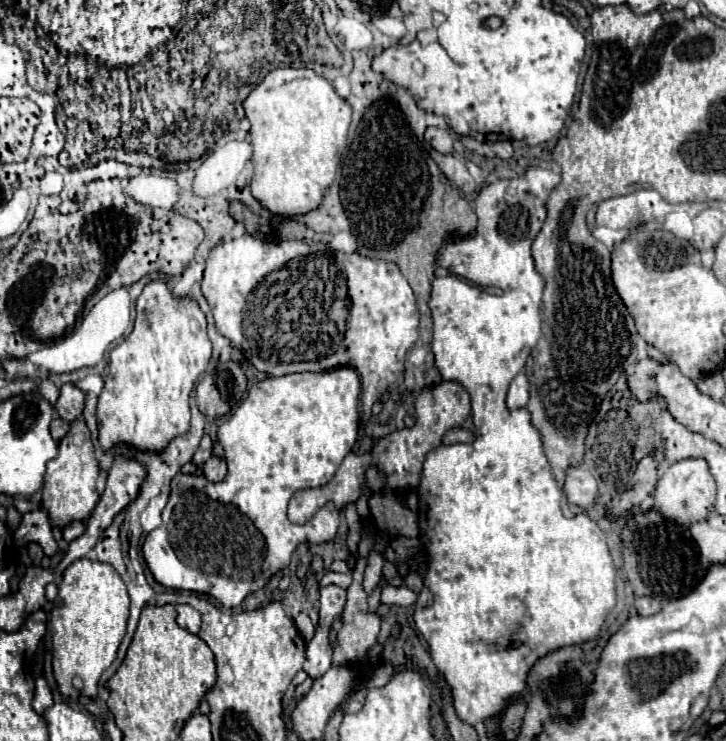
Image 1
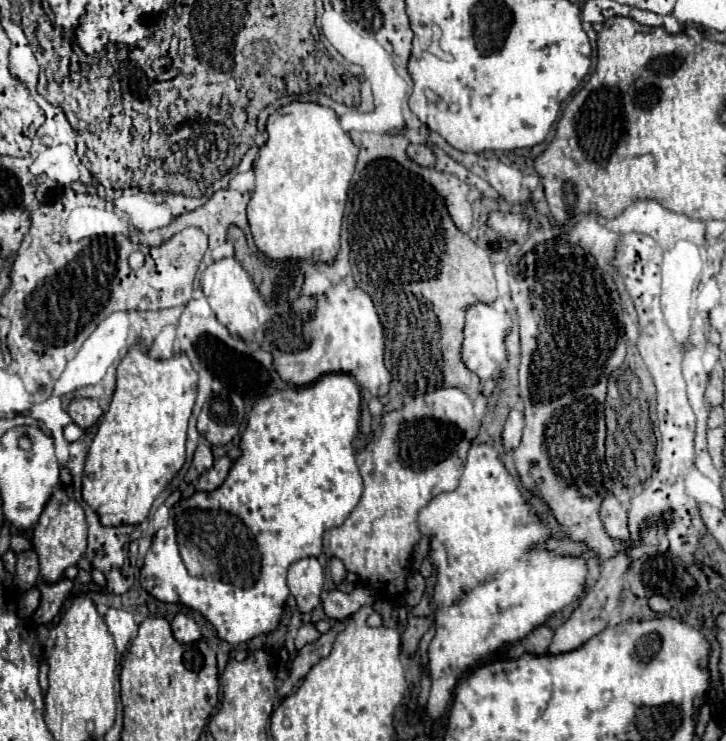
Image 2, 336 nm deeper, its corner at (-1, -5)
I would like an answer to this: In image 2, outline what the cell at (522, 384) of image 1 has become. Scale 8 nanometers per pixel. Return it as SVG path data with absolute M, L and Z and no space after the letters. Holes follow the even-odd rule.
M511 408L503 430L503 446L507 452L513 452L513 448L519 444L521 432L523 432L523 412L517 408Z

